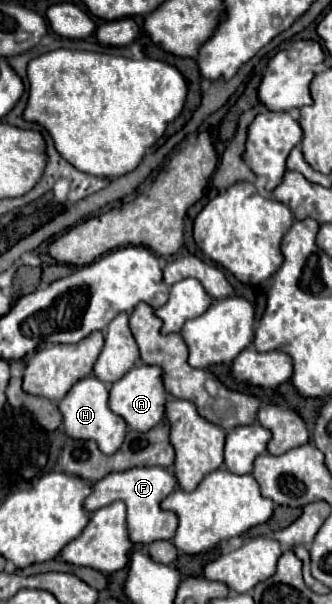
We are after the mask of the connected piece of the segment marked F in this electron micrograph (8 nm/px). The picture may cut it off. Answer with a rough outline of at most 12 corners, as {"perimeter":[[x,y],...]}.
{"perimeter":[[170,470],[112,472],[84,500],[96,512],[116,500],[128,510],[134,544],[172,540],[176,490]]}

